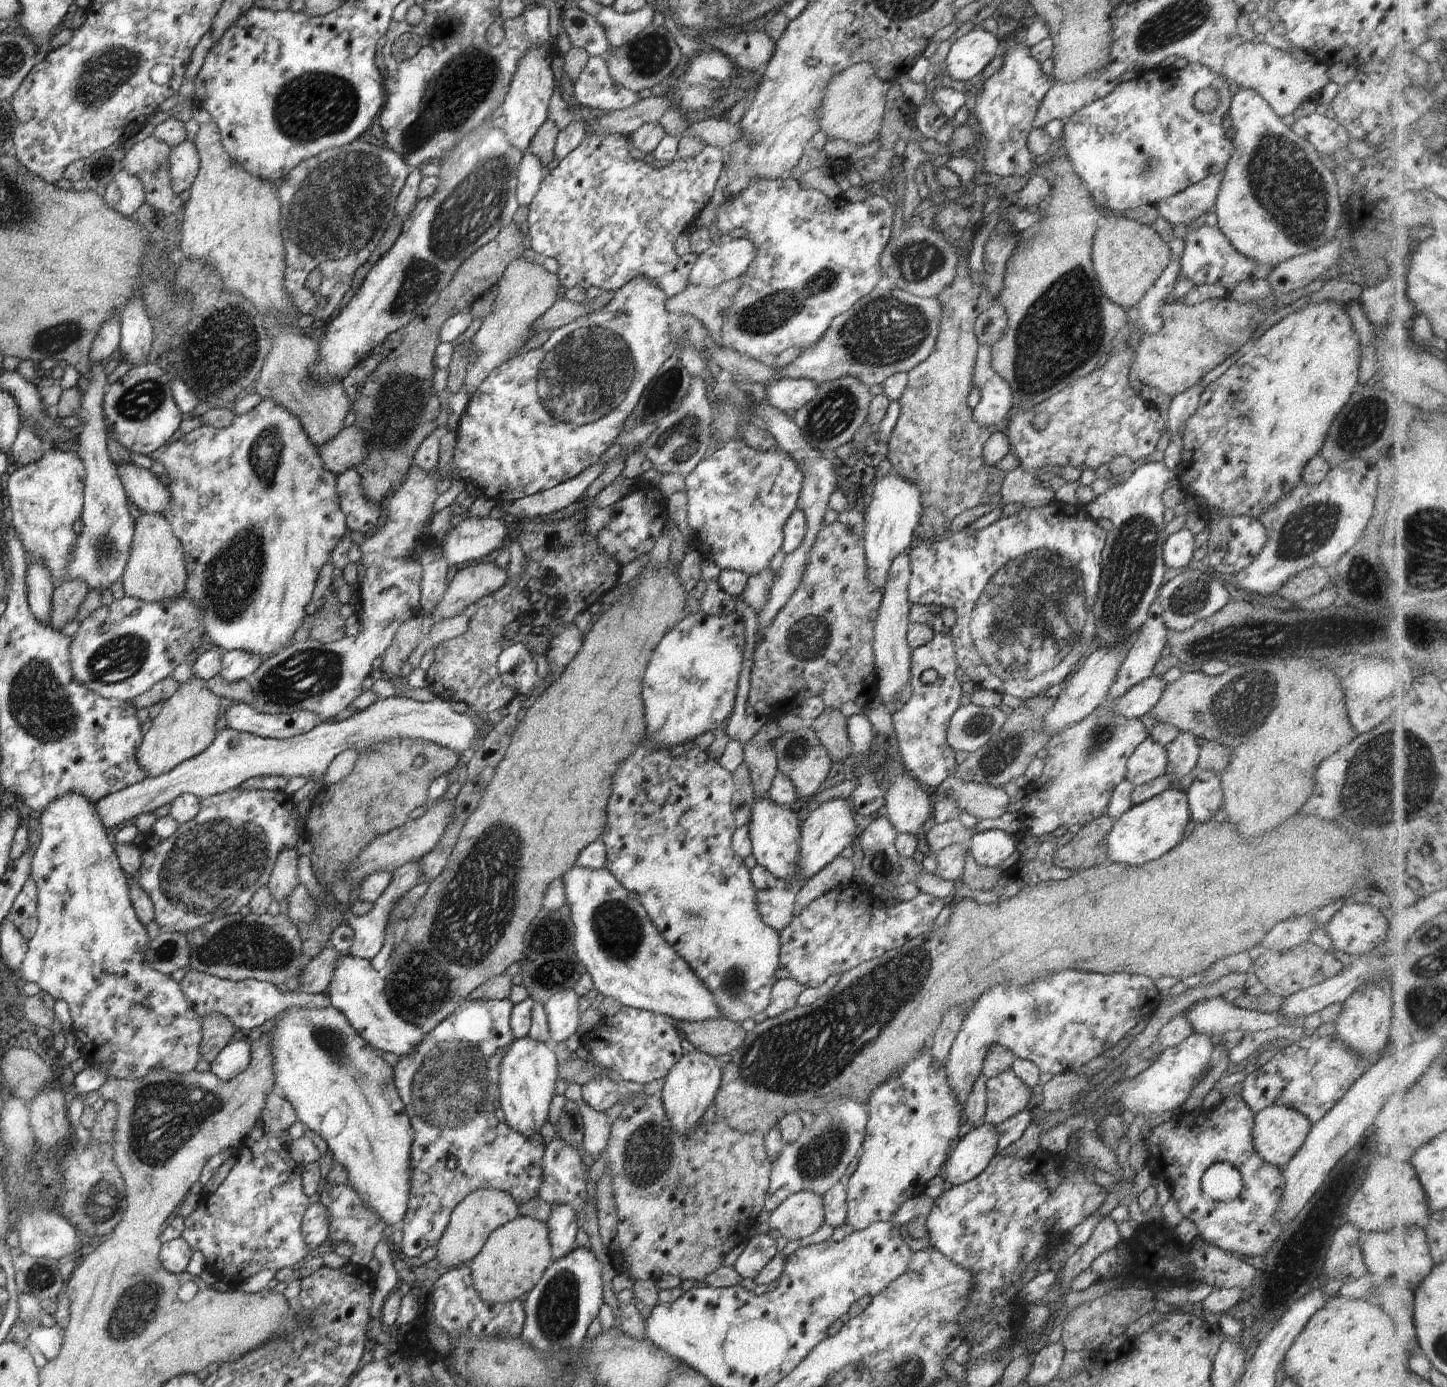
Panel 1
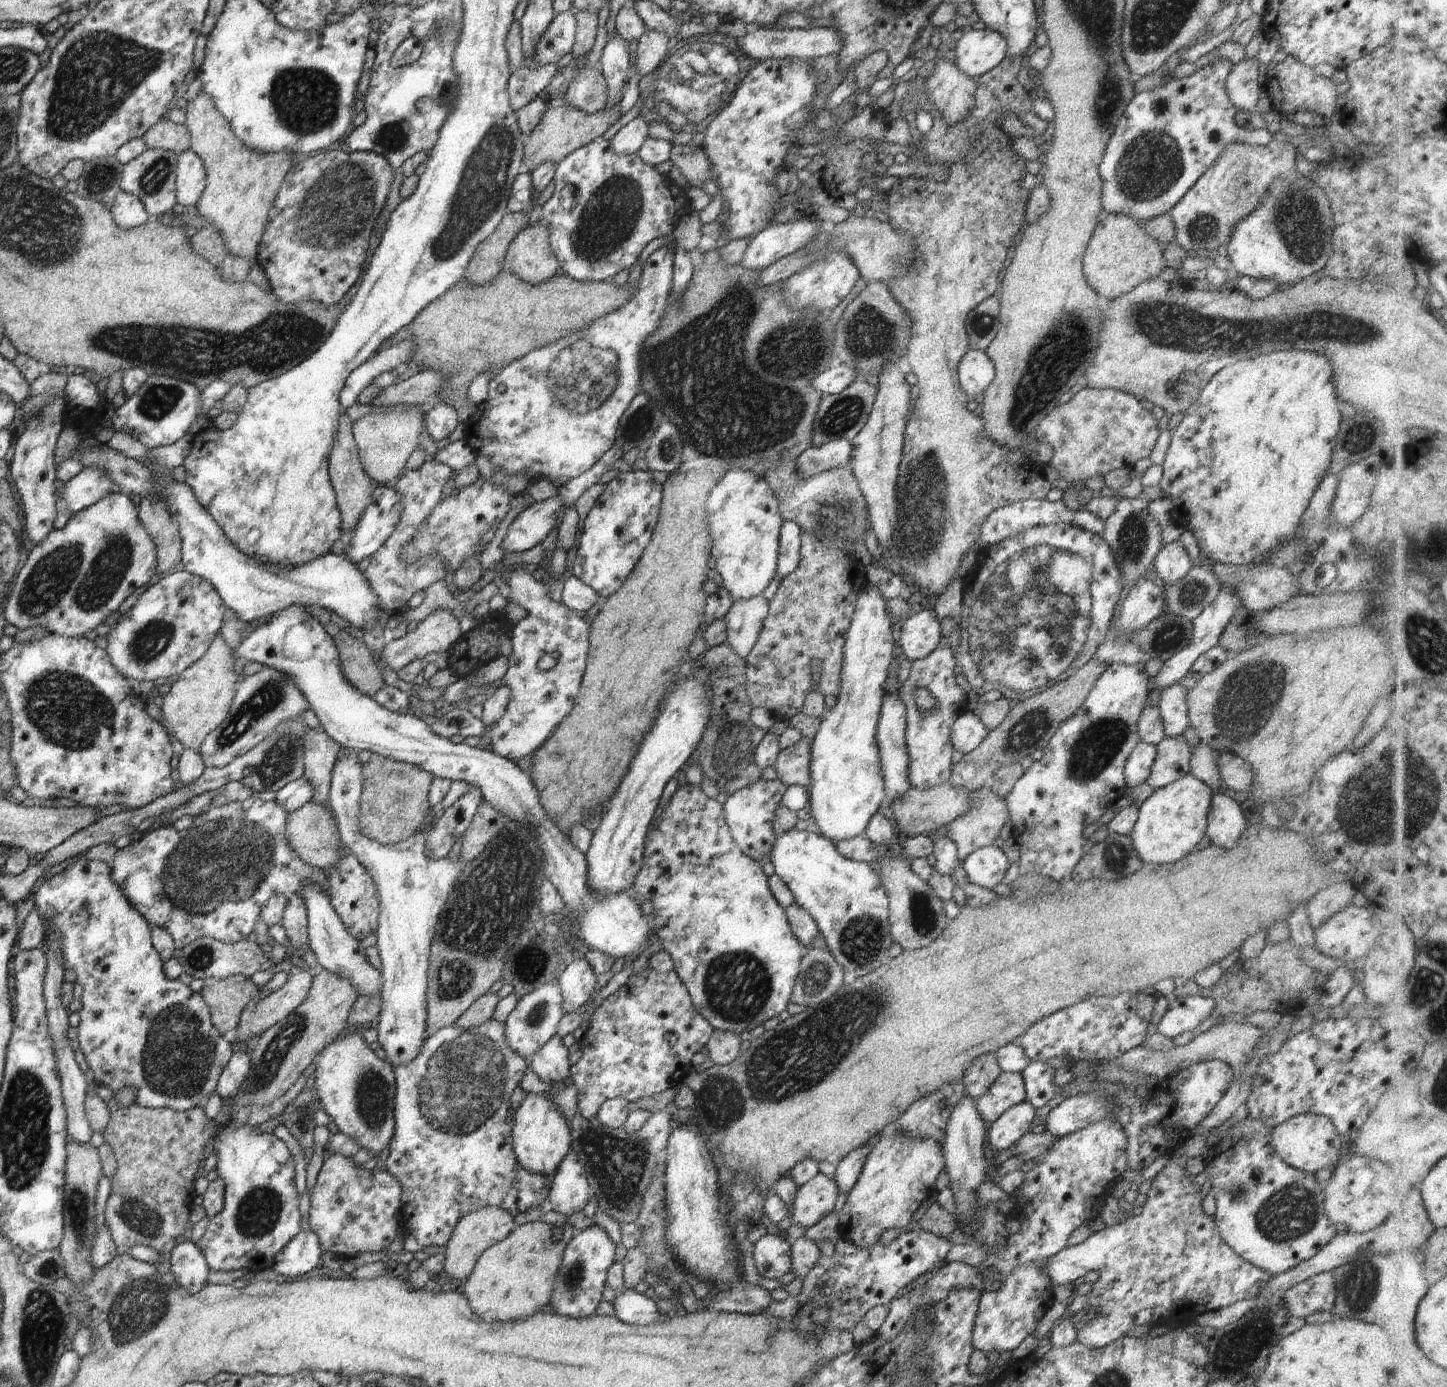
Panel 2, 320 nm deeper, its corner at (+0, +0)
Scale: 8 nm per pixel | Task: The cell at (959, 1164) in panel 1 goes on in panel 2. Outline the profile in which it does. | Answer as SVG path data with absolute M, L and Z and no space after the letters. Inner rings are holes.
M1027 1100L1012 1106L990 1126L988 1144L998 1152L1010 1148L1028 1132L1034 1116L1035 1108Z

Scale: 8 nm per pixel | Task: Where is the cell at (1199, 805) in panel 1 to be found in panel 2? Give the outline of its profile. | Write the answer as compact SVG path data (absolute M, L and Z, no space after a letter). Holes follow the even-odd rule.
M1224 790L1214 791L1207 818L1207 835L1212 844L1223 849L1234 848L1247 829L1246 816L1246 806L1239 805Z

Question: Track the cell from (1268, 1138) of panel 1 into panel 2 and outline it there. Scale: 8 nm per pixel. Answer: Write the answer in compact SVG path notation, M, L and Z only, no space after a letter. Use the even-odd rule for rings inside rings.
M1298 1115L1271 1129L1271 1143L1275 1151L1294 1168L1314 1174L1322 1168L1334 1168L1342 1162L1340 1135L1329 1118L1322 1115Z

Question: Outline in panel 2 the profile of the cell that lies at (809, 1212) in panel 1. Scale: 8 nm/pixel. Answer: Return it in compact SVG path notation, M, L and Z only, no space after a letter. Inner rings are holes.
M818 1173L797 1190L789 1217L794 1224L810 1228L832 1213L838 1195L837 1182Z

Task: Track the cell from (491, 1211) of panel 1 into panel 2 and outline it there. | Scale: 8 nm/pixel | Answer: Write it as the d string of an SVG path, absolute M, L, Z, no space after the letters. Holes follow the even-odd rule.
M484 1207L462 1217L452 1231L450 1240L445 1244L446 1260L443 1274L450 1279L467 1280L474 1270L480 1255L492 1245L504 1240L516 1227L514 1217L504 1209Z

